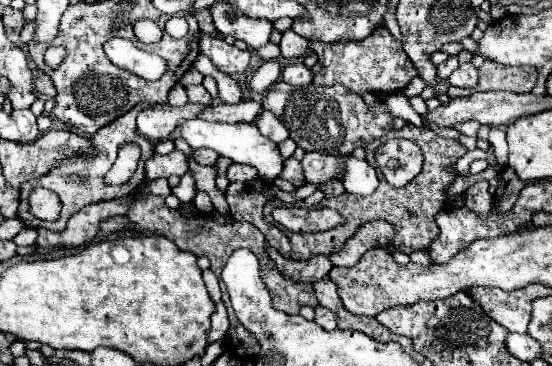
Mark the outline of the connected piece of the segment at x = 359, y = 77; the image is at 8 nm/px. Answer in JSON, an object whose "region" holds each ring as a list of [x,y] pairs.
{"region":[[[382,25],[362,41],[336,41],[336,43],[310,41],[310,47],[314,49],[322,65],[322,71],[314,75],[314,83],[318,85],[340,83],[358,95],[362,95],[364,91],[394,93],[402,91],[410,83],[410,79],[418,75],[412,61],[408,61],[408,55],[404,53],[400,41]]]}

